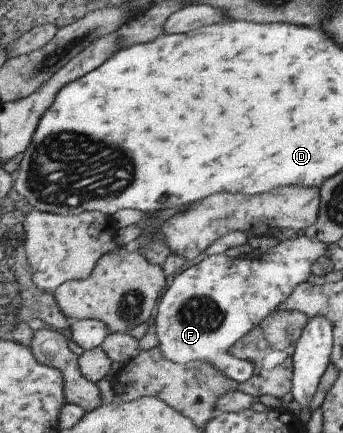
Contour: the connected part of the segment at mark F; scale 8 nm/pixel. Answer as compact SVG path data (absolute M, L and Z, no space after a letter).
M300 233L293 241L280 241L279 245L267 254L256 252L243 259L231 259L223 253L209 255L183 270L173 278L164 293L159 295L156 303L157 311L153 325L161 355L178 364L205 362L237 383L247 381L254 372L254 367L249 362L235 358L229 353L229 349L263 317L273 315L276 305L283 301L298 283L305 281L307 273L310 273L310 265L316 263L321 256L327 257L324 256L324 253L327 255L326 245L314 237L306 238Z

